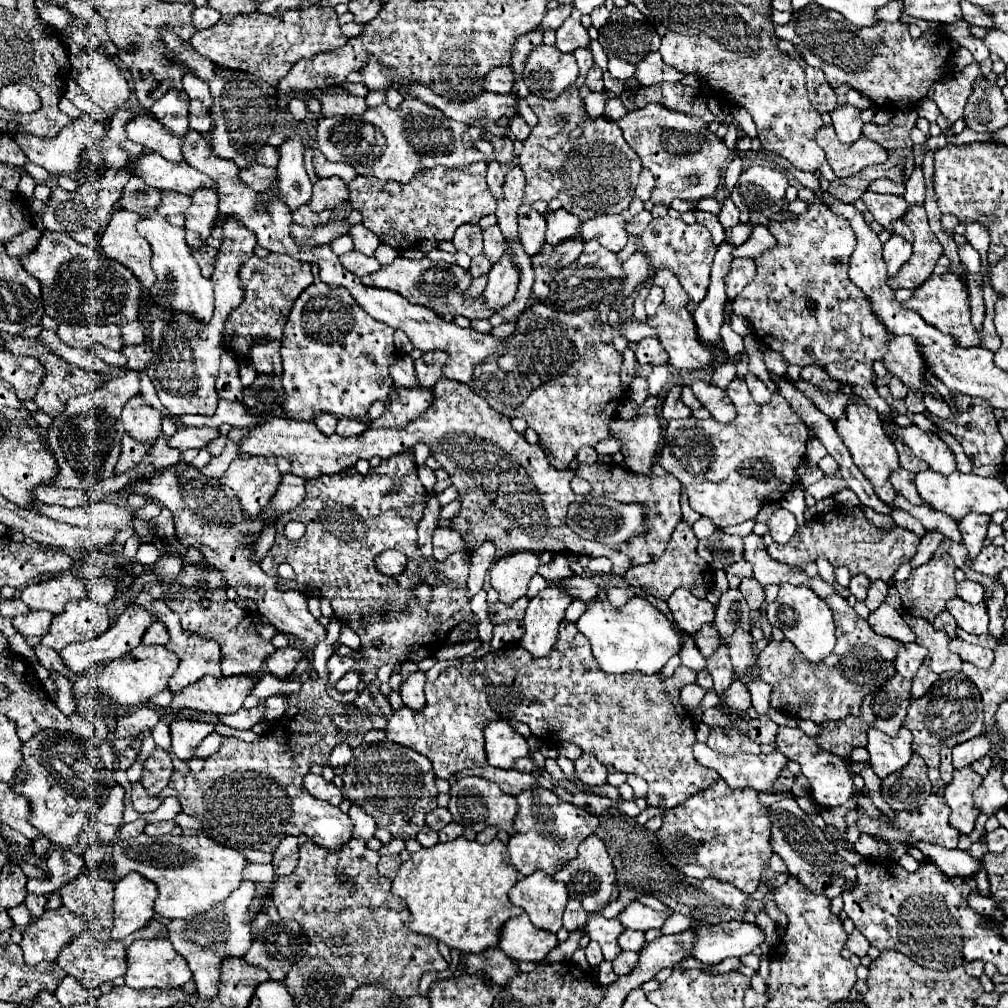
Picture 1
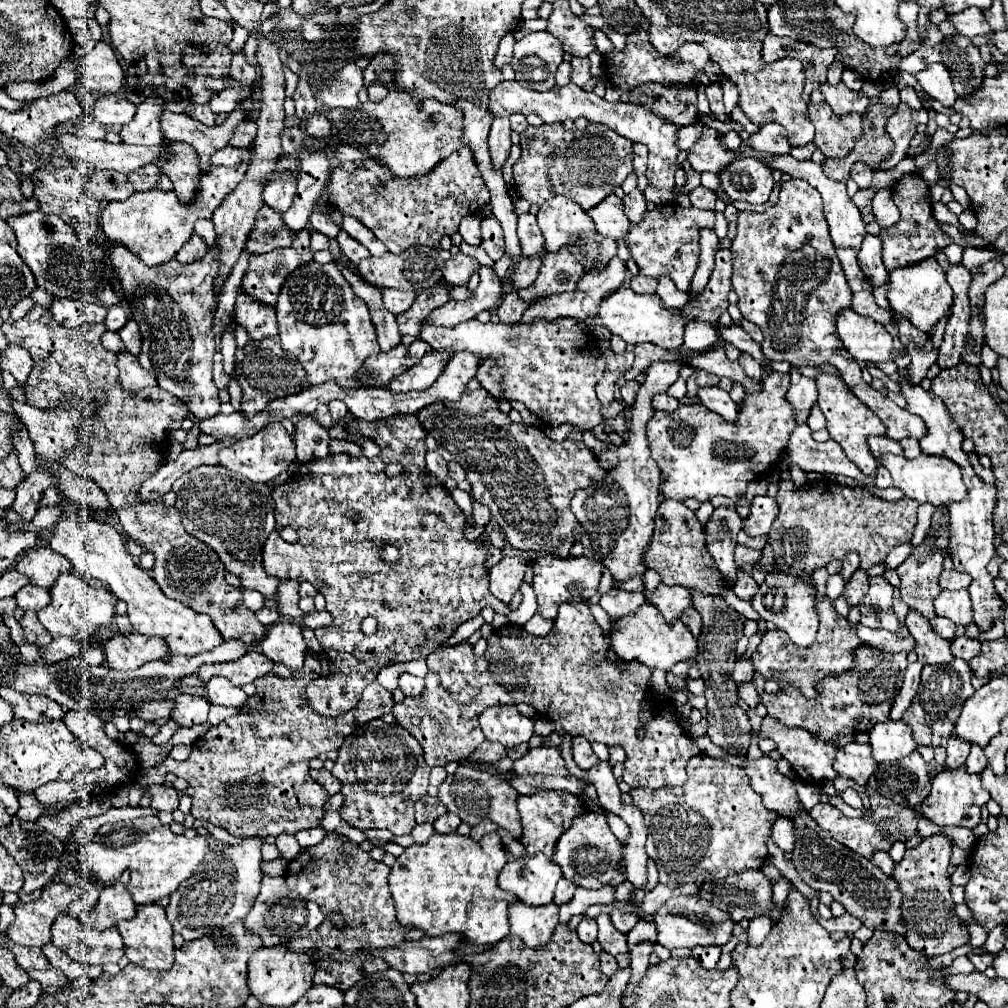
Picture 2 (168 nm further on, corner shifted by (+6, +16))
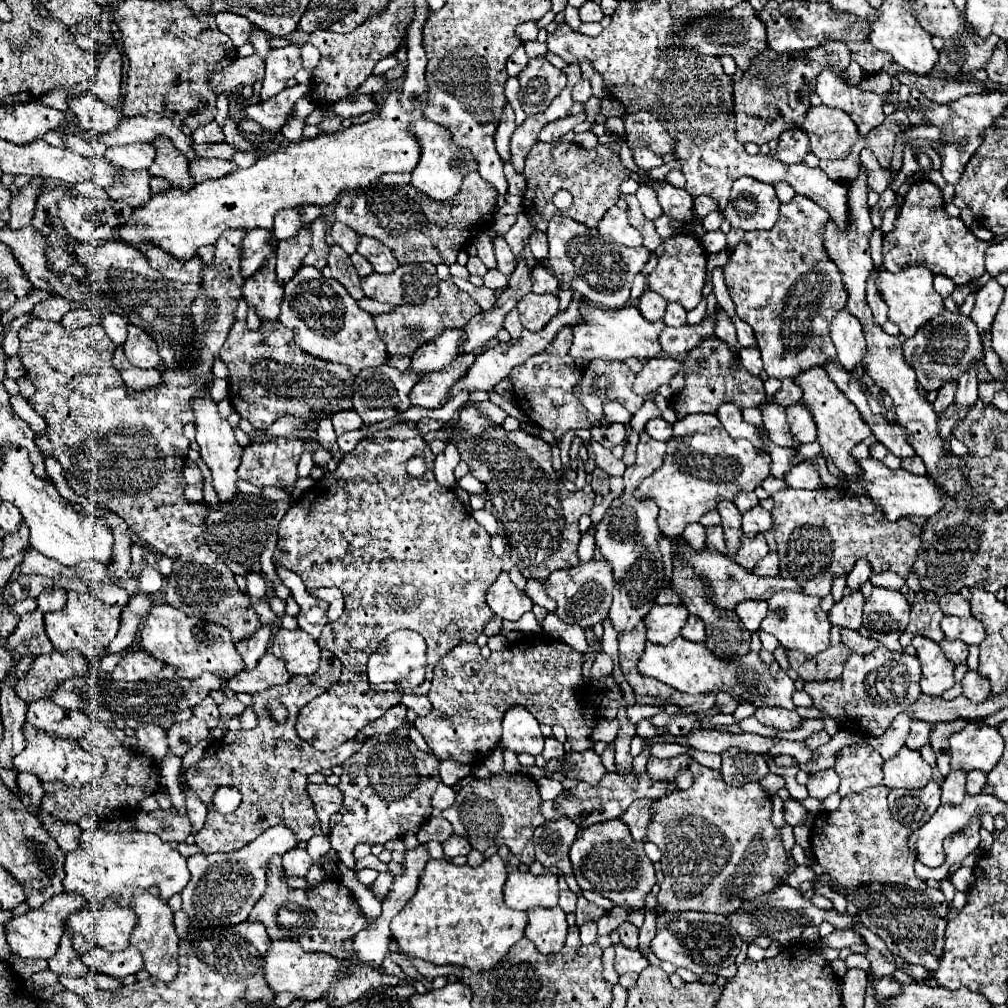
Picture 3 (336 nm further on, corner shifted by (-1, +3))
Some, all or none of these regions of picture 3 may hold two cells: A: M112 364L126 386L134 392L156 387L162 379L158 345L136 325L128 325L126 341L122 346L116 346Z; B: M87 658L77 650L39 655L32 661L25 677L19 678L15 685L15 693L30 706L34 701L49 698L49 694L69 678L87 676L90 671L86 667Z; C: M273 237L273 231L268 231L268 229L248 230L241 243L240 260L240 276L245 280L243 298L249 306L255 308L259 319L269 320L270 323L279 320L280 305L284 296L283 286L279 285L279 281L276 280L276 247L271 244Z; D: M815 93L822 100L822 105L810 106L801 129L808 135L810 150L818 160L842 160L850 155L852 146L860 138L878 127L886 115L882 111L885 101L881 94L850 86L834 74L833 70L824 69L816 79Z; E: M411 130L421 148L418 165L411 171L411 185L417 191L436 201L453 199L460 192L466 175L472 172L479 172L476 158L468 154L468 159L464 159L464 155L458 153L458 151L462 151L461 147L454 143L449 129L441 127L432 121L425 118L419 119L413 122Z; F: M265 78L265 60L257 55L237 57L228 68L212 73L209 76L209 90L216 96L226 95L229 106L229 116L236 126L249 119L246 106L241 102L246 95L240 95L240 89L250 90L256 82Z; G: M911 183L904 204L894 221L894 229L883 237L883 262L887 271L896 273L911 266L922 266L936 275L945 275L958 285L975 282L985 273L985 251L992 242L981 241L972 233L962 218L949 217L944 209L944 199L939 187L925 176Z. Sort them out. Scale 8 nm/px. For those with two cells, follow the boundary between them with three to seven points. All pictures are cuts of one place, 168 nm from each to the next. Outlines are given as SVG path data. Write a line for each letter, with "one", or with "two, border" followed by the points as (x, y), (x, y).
A: two, border (122, 346), (124, 355), (136, 366), (141, 368), (159, 368)
B: one
C: two, border (274, 254), (254, 274), (245, 280)
D: two, border (822, 104), (842, 110), (854, 123), (861, 137)
E: one
F: one
G: one

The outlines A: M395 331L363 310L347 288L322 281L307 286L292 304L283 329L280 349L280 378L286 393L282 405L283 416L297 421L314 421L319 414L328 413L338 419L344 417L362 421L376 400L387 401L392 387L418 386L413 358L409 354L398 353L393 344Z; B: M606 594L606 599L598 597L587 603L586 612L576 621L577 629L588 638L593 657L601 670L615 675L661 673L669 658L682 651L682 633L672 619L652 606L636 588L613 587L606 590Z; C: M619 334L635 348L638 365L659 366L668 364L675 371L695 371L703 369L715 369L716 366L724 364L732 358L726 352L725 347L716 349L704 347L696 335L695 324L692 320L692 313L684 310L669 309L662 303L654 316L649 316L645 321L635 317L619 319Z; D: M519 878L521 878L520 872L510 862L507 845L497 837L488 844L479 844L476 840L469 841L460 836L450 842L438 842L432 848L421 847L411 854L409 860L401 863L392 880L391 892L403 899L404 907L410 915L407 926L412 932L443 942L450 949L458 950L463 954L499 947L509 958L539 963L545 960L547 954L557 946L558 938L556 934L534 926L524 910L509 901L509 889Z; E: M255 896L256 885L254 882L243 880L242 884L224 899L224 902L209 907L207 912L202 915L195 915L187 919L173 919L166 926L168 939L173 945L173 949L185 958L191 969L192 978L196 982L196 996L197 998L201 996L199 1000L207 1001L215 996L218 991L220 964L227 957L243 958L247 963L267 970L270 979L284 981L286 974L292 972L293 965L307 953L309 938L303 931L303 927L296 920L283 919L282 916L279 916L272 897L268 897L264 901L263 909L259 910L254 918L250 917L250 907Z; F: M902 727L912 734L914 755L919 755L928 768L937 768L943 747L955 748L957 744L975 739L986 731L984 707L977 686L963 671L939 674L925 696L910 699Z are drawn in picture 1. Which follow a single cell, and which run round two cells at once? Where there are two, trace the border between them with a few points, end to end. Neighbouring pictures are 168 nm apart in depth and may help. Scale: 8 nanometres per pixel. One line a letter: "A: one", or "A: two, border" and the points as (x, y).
A: two, border (397, 352), (387, 369), (394, 385)
B: two, border (639, 594), (631, 597), (621, 606), (613, 606), (606, 598)
C: two, border (634, 347), (646, 336), (651, 336), (667, 354), (669, 363)
D: two, border (523, 913), (511, 917), (502, 926), (498, 946)
E: two, border (253, 918), (251, 920), (252, 942), (242, 957)
F: one

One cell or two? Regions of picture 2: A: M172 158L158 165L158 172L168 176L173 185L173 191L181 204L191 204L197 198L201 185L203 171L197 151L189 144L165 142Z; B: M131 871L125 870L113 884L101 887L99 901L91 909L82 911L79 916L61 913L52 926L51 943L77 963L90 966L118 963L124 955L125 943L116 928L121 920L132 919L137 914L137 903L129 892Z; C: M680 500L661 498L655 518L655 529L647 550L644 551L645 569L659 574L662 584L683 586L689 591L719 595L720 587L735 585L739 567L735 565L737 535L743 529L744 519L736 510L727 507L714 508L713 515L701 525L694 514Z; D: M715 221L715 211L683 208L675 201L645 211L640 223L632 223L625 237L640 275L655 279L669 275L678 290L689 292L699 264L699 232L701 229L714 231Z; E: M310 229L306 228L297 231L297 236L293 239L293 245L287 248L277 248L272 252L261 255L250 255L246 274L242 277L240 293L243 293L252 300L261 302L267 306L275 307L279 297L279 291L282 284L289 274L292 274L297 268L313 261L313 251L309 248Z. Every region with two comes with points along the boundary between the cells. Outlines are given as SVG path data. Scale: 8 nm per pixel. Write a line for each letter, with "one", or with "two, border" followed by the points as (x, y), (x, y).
A: one
B: two, border (78, 916), (83, 923), (97, 929), (115, 927)
C: two, border (703, 525), (702, 530), (706, 549), (728, 585)
D: one
E: one

